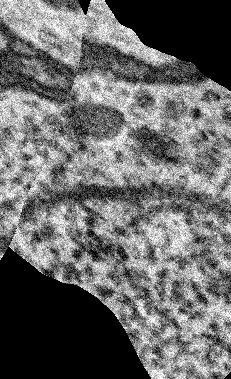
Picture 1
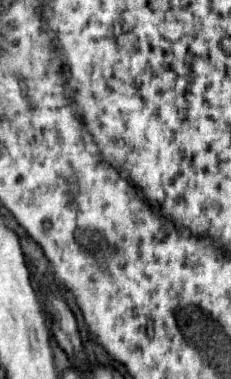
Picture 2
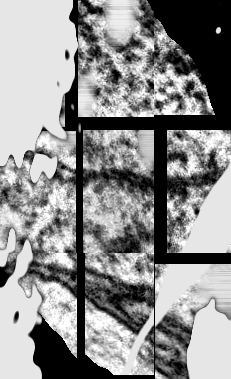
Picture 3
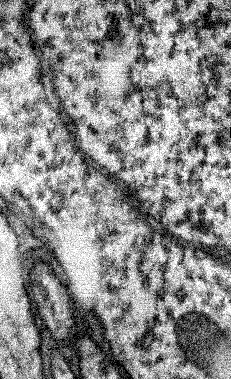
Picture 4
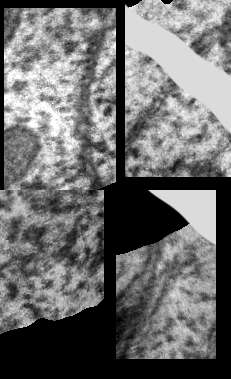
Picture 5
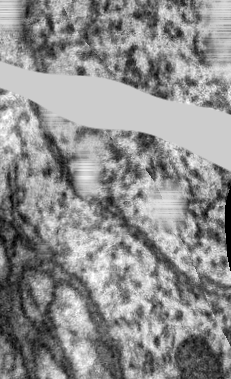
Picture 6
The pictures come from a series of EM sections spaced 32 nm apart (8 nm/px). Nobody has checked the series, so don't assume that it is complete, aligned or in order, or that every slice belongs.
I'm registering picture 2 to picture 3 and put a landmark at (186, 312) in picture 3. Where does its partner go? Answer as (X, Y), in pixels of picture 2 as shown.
(99, 308)

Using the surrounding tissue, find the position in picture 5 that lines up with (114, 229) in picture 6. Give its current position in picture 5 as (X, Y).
(84, 28)

